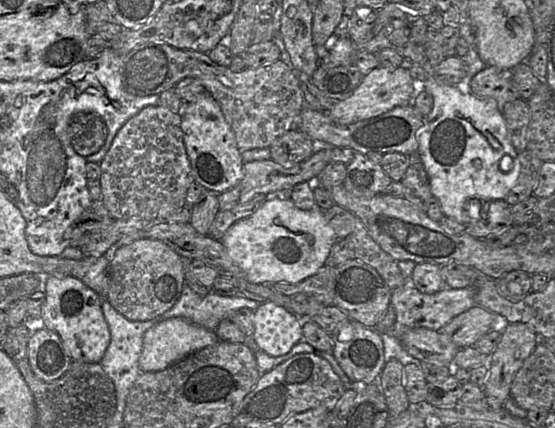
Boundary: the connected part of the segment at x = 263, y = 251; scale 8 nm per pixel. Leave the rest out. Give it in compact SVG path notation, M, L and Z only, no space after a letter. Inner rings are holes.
M275 198L266 200L253 215L235 222L224 233L220 241L227 255L241 268L251 283L287 282L296 284L316 274L324 266L331 247L337 240L338 238L327 221L323 210L301 210L296 207L291 199Z

